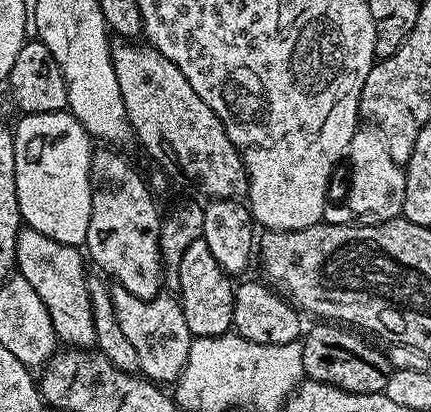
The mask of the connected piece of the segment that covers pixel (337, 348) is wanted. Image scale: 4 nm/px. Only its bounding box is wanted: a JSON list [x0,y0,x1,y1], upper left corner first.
[302,321,393,393]

